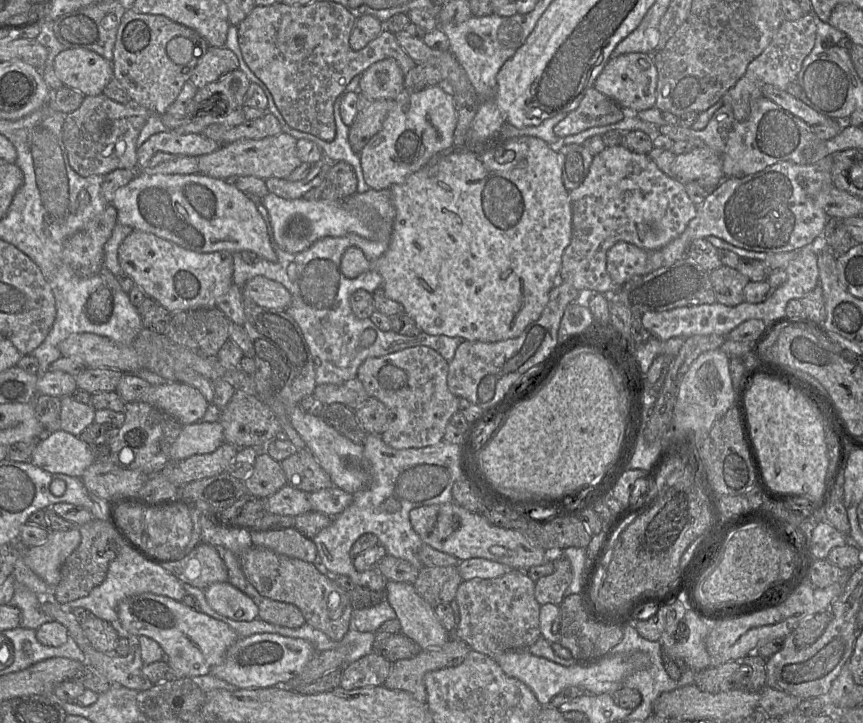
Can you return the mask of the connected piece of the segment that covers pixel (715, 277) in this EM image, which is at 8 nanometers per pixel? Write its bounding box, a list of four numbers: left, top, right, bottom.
[709,265,749,306]

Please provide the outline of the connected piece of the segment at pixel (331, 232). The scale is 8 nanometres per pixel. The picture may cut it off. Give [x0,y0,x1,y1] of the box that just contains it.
[261,192,373,253]

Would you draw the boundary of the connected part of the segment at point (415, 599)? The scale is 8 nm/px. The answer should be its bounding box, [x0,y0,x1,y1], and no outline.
[385,581,450,650]

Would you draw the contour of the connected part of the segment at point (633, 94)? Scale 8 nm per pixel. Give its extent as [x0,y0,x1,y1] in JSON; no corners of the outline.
[593,53,658,113]

